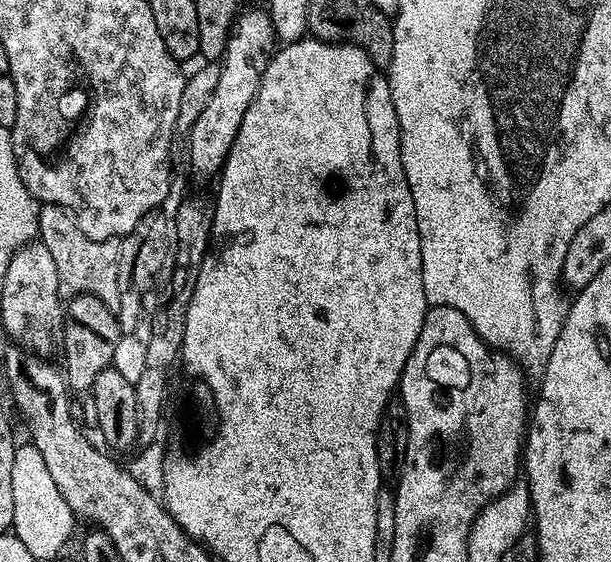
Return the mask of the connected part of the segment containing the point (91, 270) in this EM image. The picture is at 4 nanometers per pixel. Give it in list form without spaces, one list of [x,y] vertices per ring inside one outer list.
[[[56,203],[40,206],[37,239],[49,249],[53,262],[57,264],[60,295],[92,295],[105,301],[111,311],[118,312],[124,288],[119,281],[119,243],[116,240],[85,237],[74,217]]]

